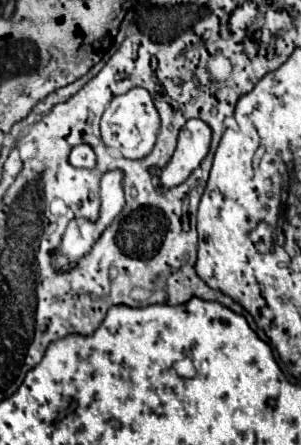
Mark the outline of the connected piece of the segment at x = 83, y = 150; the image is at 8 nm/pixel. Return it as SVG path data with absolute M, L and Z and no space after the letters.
M89 144L73 146L73 150L69 154L69 162L75 168L91 168L91 166L95 166L95 152L91 150Z

